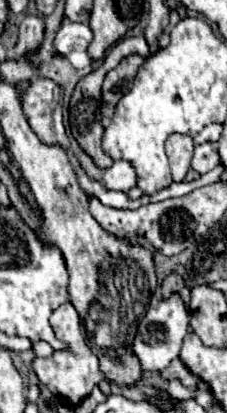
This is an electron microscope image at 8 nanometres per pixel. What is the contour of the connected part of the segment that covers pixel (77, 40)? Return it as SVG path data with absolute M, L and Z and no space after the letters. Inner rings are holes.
M64 19L60 31L56 33L54 47L60 55L68 55L70 51L86 51L92 41L92 31L86 23L74 23Z

